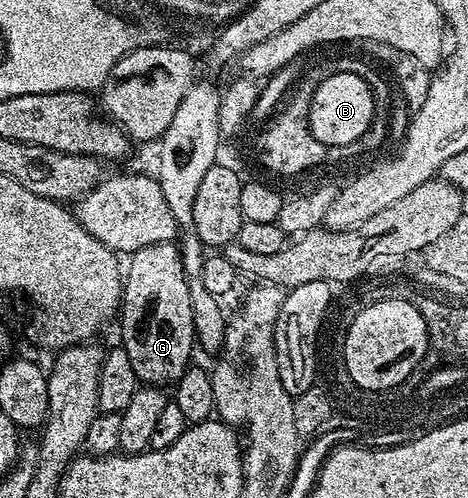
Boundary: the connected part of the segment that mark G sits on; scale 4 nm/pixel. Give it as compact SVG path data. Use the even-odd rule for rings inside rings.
M174 241L149 244L130 255L128 262L131 263L125 266L121 303L121 348L129 352L133 372L137 372L140 383L163 388L178 382L192 365L191 349L197 346L189 279Z

